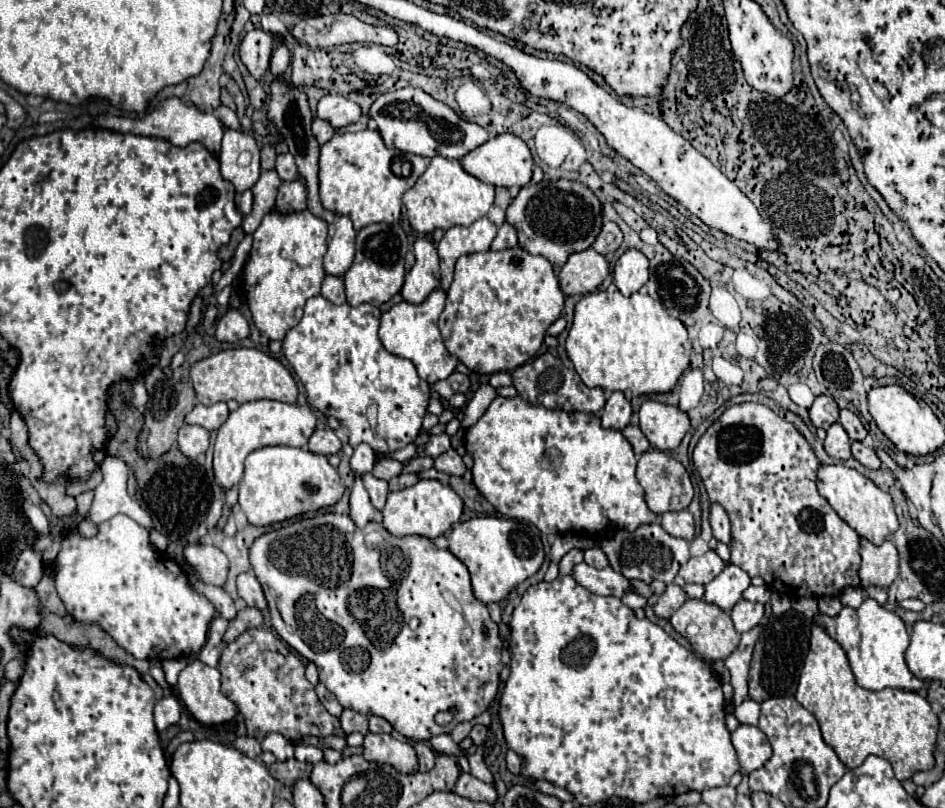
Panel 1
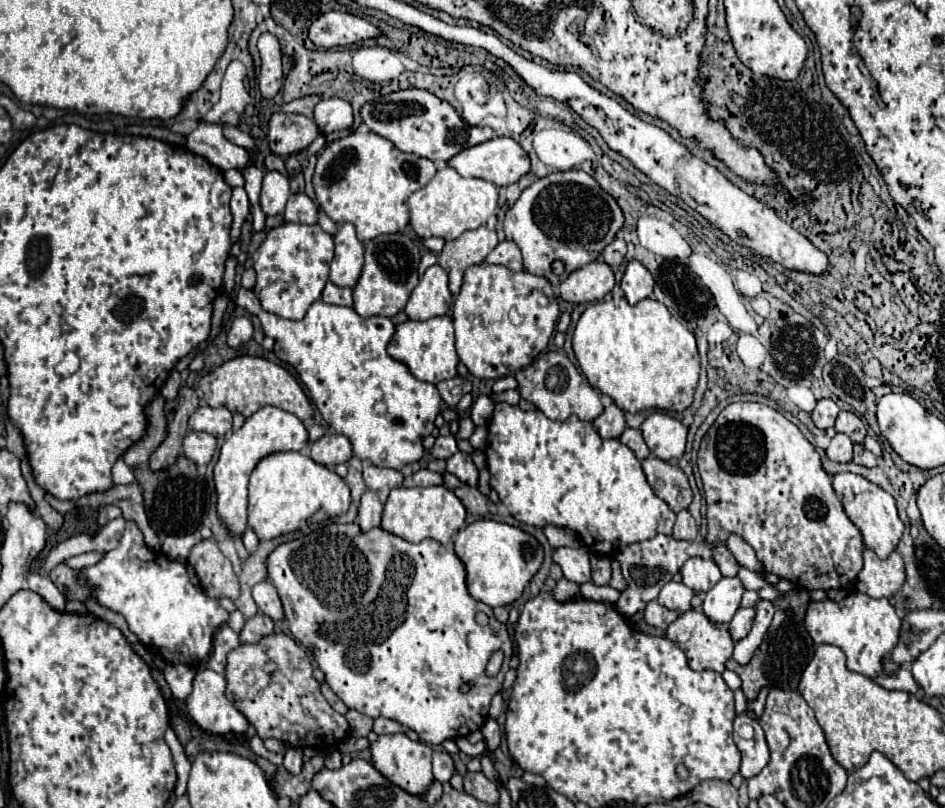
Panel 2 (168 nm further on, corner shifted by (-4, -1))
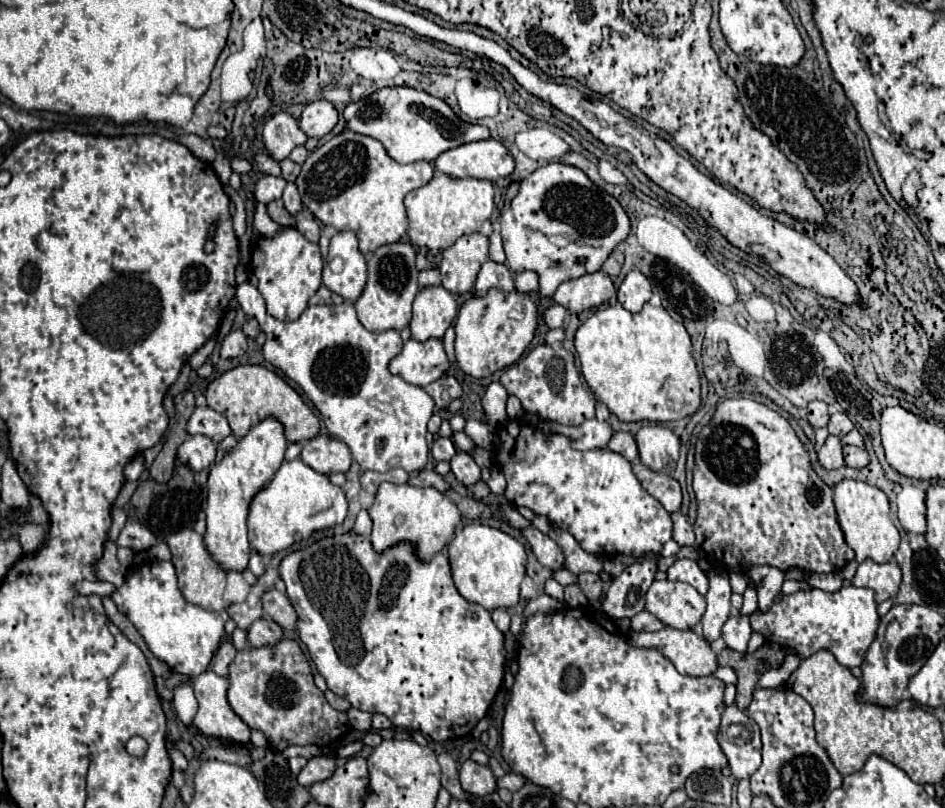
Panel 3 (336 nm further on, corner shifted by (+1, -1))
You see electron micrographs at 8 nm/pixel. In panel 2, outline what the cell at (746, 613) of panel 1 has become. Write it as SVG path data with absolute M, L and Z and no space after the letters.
M740 607L736 611L734 619L728 625L734 641L740 641L744 635L748 635L748 631L752 629L752 623L754 623L754 615L756 615L756 611L752 607Z

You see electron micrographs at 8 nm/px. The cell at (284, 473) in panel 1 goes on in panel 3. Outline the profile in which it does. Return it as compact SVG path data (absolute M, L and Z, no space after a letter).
M301 459L283 461L271 485L261 489L249 509L249 543L259 555L275 555L291 545L309 539L313 531L329 529L343 523L347 515L347 499L341 487L335 487L329 477L313 471Z

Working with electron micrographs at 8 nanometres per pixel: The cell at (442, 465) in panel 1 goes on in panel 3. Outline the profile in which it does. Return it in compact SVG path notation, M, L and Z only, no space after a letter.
M459 451L459 453L451 459L451 471L453 471L455 477L457 477L463 485L467 485L467 487L475 485L475 483L481 479L481 469L479 469L479 465L473 461L473 457L469 457L469 455L463 453L463 451Z

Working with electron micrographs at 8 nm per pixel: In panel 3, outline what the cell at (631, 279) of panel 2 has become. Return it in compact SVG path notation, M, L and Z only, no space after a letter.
M633 269L619 287L619 303L631 313L639 313L649 299L651 299L649 279L639 269Z

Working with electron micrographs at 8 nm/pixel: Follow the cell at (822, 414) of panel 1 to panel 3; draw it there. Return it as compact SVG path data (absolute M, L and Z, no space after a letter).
M811 401L807 405L807 419L811 423L813 429L825 427L829 423L829 411L827 411L827 403L825 401Z

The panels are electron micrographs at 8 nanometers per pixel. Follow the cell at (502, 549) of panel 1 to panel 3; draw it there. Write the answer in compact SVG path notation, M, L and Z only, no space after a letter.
M481 523L465 525L449 543L449 563L455 587L467 601L481 605L487 611L517 605L519 585L525 577L527 555L525 547L511 535Z

